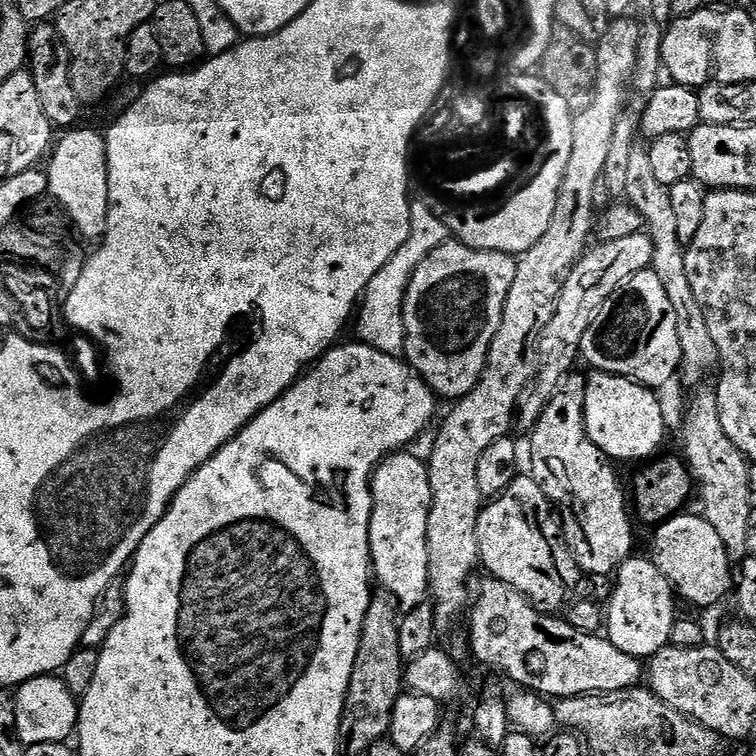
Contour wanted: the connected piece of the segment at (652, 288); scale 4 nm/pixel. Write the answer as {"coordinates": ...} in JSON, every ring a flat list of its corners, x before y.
{"coordinates":[[651,270,634,274,614,294,610,294,582,338,580,355,583,363,589,364,589,369,608,372,612,376,626,376,629,380,643,384,645,388,660,390,663,384,671,382,672,375,680,372,682,346,678,346,678,314,674,314,674,306,658,274]]}

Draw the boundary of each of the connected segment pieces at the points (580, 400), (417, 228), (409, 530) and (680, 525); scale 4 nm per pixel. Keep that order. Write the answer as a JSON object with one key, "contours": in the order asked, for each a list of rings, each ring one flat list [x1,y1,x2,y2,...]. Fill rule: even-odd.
{"contours":[[[569,374,564,377,564,383,550,398,550,402,544,405,544,412,538,418,538,422,530,429,532,436,532,469,530,475,542,486,542,490,549,498,556,498,560,492,560,484,572,495,572,512,580,523,580,532,584,535,584,545,576,552,576,563,580,566,581,573,592,576,611,577,617,568,633,555,632,549,632,524,629,505,626,503,626,492,620,489,616,481,616,472,613,461,604,455,604,452,588,437,588,431,584,429,584,395,586,394,586,380,582,375]],[[422,203,412,204,412,221,410,222,410,238,402,242,398,254,366,286,362,299,358,304,356,320,356,332,359,343,368,344,374,350,382,350,382,354,391,356,404,356,404,343,406,342,406,326,404,325,404,299,408,293,410,280,414,278,414,272,422,262,438,250,450,239,448,228,438,217,426,208],[360,312,360,317,359,316]],[[401,450,385,456,372,473,372,517,370,518,371,571,383,591,396,599,401,609,411,610,429,599,428,512,432,491,428,466,423,459]],[[681,514,665,520,655,529,656,541,650,558,666,574,666,578,681,601,689,600,700,608,712,608,734,588,734,561,728,557,722,538,703,515]]]}

